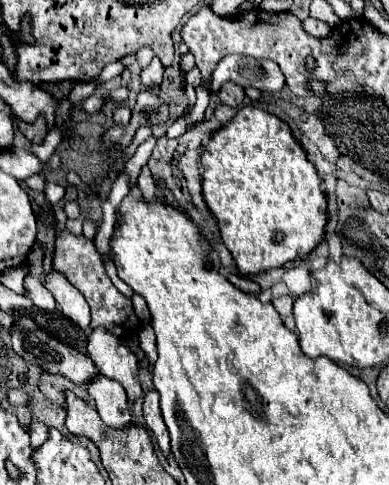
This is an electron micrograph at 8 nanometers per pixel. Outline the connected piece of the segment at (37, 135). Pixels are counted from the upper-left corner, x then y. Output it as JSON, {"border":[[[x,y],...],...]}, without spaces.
{"border":[[[38,116],[38,120],[36,120],[36,122],[30,122],[30,124],[20,122],[20,120],[16,118],[16,124],[18,124],[20,132],[24,132],[24,136],[26,136],[30,142],[34,142],[34,144],[42,144],[42,140],[44,140],[44,136],[46,136],[46,132],[48,132],[48,124],[46,124],[44,116]]]}

